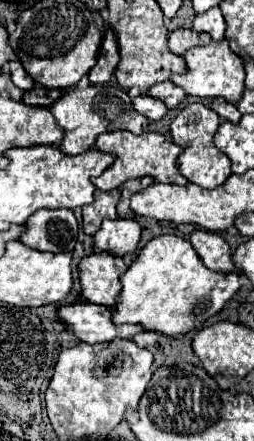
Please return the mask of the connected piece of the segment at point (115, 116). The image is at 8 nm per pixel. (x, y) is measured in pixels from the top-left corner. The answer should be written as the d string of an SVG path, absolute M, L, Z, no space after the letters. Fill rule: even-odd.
M89 85L85 89L75 87L75 89L67 91L63 97L61 97L59 89L51 91L51 89L43 89L43 87L33 87L23 93L23 103L33 105L33 107L49 107L57 125L65 133L63 141L57 145L59 149L63 149L65 155L79 155L83 151L89 151L95 145L95 137L101 133L125 129L125 131L139 135L149 125L149 121L143 115L135 113L127 91L117 85L101 85L101 87Z

